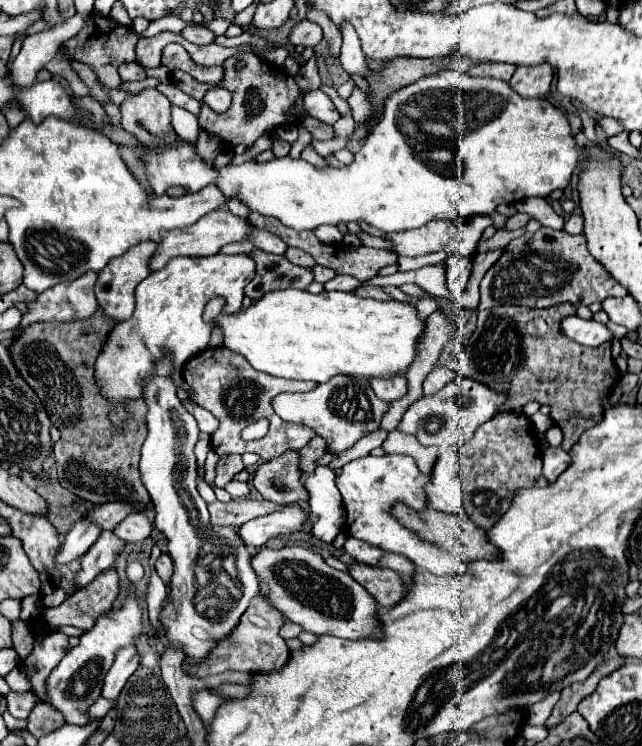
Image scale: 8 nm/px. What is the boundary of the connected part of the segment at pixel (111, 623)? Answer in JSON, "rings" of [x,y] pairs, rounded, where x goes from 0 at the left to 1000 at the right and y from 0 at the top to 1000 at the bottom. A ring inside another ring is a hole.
{"rings":[[[207,794],[188,807],[185,815],[173,815],[170,820],[157,823],[148,831],[148,839],[126,853],[123,866],[111,869],[101,877],[101,882],[92,887],[92,893],[86,893],[86,898],[79,901],[79,909],[73,912],[76,944],[83,944],[86,949],[98,954],[104,971],[120,971],[120,973],[136,971],[132,954],[157,933],[160,909],[179,885],[179,874],[201,863],[213,863],[223,850],[220,823],[223,823],[220,799],[217,794]]]}

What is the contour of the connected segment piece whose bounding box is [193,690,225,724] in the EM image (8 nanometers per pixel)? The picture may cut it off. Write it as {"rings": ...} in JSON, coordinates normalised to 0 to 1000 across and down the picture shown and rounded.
{"rings":[[[316,925],[316,928],[307,928],[307,930],[304,930],[304,936],[301,936],[301,949],[304,949],[307,957],[313,960],[316,971],[322,971],[322,968],[332,962],[335,952],[341,949],[341,944],[347,944],[347,938],[350,938],[350,936],[332,933],[326,925]]]}

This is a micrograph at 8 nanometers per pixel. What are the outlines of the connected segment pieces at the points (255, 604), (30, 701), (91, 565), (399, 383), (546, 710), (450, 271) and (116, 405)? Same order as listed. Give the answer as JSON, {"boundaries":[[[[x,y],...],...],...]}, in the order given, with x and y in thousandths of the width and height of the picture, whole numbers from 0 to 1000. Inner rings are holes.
{"boundaries":[[[[403,796],[391,804],[388,815],[375,826],[366,845],[354,855],[341,858],[332,866],[332,871],[322,877],[322,882],[310,887],[310,893],[307,890],[291,893],[291,887],[285,887],[285,901],[294,906],[322,909],[344,901],[419,901],[438,895],[450,882],[444,858],[435,853],[435,842],[441,839],[441,834],[444,828],[431,818],[422,818],[416,812],[416,804]]],[[[14,928],[11,933],[11,954],[23,962],[42,962],[55,944],[58,936],[48,928]]],[[[157,713],[151,727],[136,737],[126,748],[126,764],[117,769],[114,786],[117,791],[132,788],[142,777],[148,777],[160,764],[173,761],[179,745],[192,737],[192,724],[182,724],[173,713]]],[[[612,507],[609,512],[590,509],[590,512],[578,512],[578,520],[587,528],[587,534],[606,542],[606,539],[625,536],[634,528],[634,509],[631,507]]],[[[858,930],[852,933],[846,941],[836,941],[833,946],[827,946],[827,952],[821,952],[821,962],[818,962],[818,971],[827,971],[827,973],[846,973],[849,965],[855,962],[864,941],[871,938],[871,930]]],[[[699,343],[693,351],[693,373],[699,389],[724,389],[724,381],[734,367],[734,346],[727,343]]],[[[335,340],[322,346],[269,346],[254,362],[235,365],[232,373],[226,373],[210,394],[213,394],[213,413],[201,429],[182,432],[167,456],[160,458],[160,469],[151,477],[148,485],[148,515],[154,517],[154,525],[170,542],[170,563],[179,576],[192,576],[198,563],[201,563],[201,550],[198,550],[198,536],[213,536],[223,534],[223,512],[241,501],[241,488],[257,483],[263,475],[263,485],[273,496],[282,496],[301,477],[326,466],[326,450],[329,450],[329,434],[316,429],[316,416],[319,408],[329,399],[347,399],[347,421],[366,421],[375,416],[375,402],[379,402],[379,386],[385,378],[391,378],[397,367],[397,351],[385,340],[369,340],[369,343],[350,343],[350,340]]]]}

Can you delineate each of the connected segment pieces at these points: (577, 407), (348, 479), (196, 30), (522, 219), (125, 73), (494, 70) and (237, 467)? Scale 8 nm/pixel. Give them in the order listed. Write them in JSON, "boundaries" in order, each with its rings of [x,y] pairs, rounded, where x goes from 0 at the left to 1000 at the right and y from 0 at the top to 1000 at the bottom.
{"boundaries":[[[[877,408],[858,413],[771,410],[765,416],[746,416],[743,440],[715,475],[712,501],[787,525],[790,539],[780,550],[808,550],[827,536],[852,542],[861,566],[877,576],[874,601],[889,603],[902,582],[936,563],[936,534],[955,523],[967,501],[952,477],[952,458],[914,466],[883,458],[883,453],[871,448],[874,426],[896,421],[889,408]]],[[[600,609],[600,611],[565,611],[547,617],[525,635],[525,654],[534,665],[534,678],[540,686],[540,708],[550,708],[550,721],[569,724],[581,732],[590,732],[606,740],[631,743],[643,751],[653,764],[665,764],[681,772],[693,769],[718,769],[727,764],[724,753],[702,745],[699,740],[678,735],[674,729],[659,727],[637,708],[628,708],[609,689],[609,676],[631,673],[637,681],[665,681],[662,670],[662,649],[668,638],[662,638],[640,611],[625,609]]],[[[310,35],[288,38],[282,46],[298,59],[310,59],[310,62],[322,62],[322,59],[332,59],[335,56],[335,43],[322,40],[322,38],[310,38]]],[[[802,287],[802,290],[790,292],[790,298],[783,300],[783,308],[796,311],[796,308],[808,308],[808,306],[818,306],[821,295],[824,295],[824,290],[821,290],[821,287]]],[[[204,83],[204,86],[192,86],[192,88],[185,88],[185,99],[188,99],[188,107],[192,107],[192,110],[204,110],[204,107],[226,107],[223,88],[220,88],[220,86],[213,86],[213,83]]],[[[759,86],[759,102],[771,102],[777,107],[793,107],[802,97],[802,86]]],[[[354,611],[354,614],[344,614],[338,619],[338,641],[335,641],[335,651],[347,654],[369,633],[375,633],[382,625],[379,625],[379,617],[375,611]]]]}

